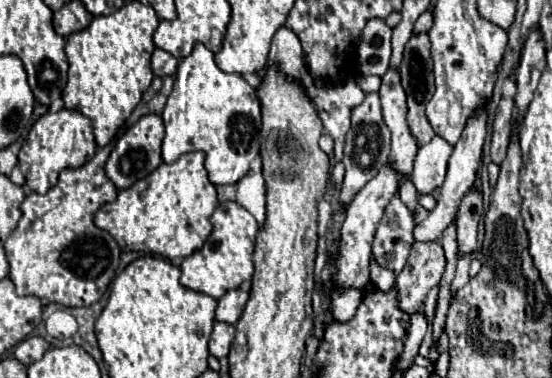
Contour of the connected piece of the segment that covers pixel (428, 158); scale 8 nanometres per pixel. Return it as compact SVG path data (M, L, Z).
M438 135L418 149L412 171L412 183L416 185L420 195L430 195L444 183L450 153L452 147Z

